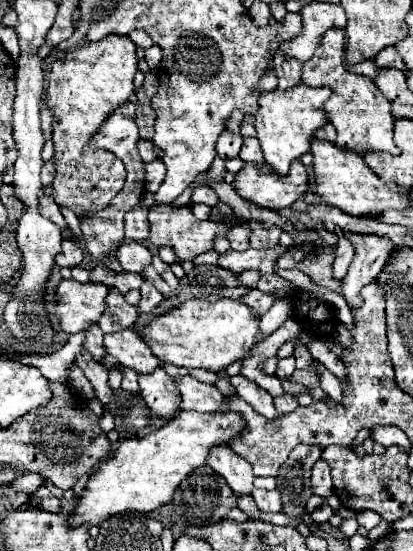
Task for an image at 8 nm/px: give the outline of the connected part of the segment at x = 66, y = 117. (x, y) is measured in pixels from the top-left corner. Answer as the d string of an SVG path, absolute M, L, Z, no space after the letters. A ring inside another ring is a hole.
M110 34L98 42L86 42L86 46L78 46L74 50L64 52L62 58L54 60L48 70L48 88L44 94L44 104L52 110L54 120L52 120L52 142L54 142L54 170L56 178L52 182L52 198L60 206L68 206L76 214L86 214L86 212L96 212L102 210L124 186L126 170L124 164L110 152L106 150L92 150L88 148L88 142L92 134L98 130L98 126L106 120L106 116L120 104L128 102L128 96L134 92L132 80L136 74L136 46L128 36L118 36Z

